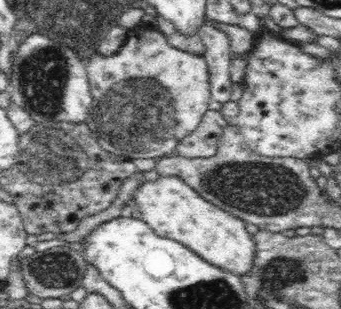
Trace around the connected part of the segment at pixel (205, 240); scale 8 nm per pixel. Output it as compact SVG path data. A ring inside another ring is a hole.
M160 176L156 181L144 181L134 192L135 207L156 235L184 244L202 260L236 276L248 276L255 265L256 244L246 230L243 219L232 215L203 199L176 176Z

